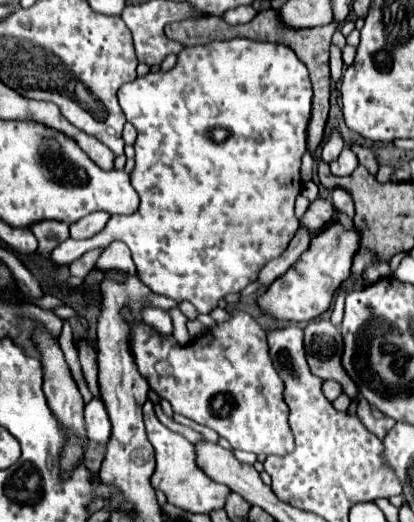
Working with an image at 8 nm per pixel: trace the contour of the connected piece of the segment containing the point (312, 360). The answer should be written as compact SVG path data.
M311 320L305 328L305 352L313 374L323 380L337 380L349 398L357 396L357 386L351 376L341 368L341 332L329 320Z

